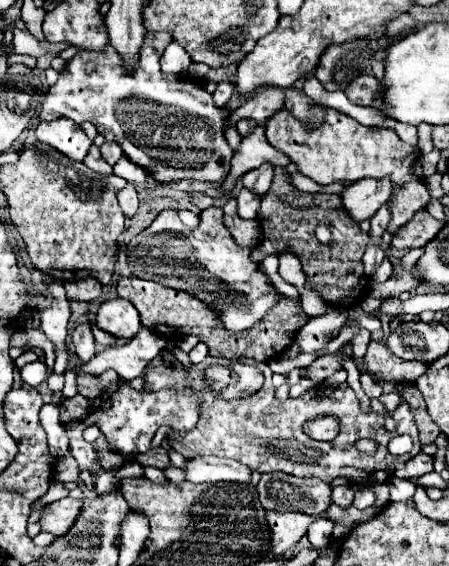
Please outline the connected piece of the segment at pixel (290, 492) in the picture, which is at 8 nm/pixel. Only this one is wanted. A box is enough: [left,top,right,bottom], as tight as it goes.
[257,472,331,516]

